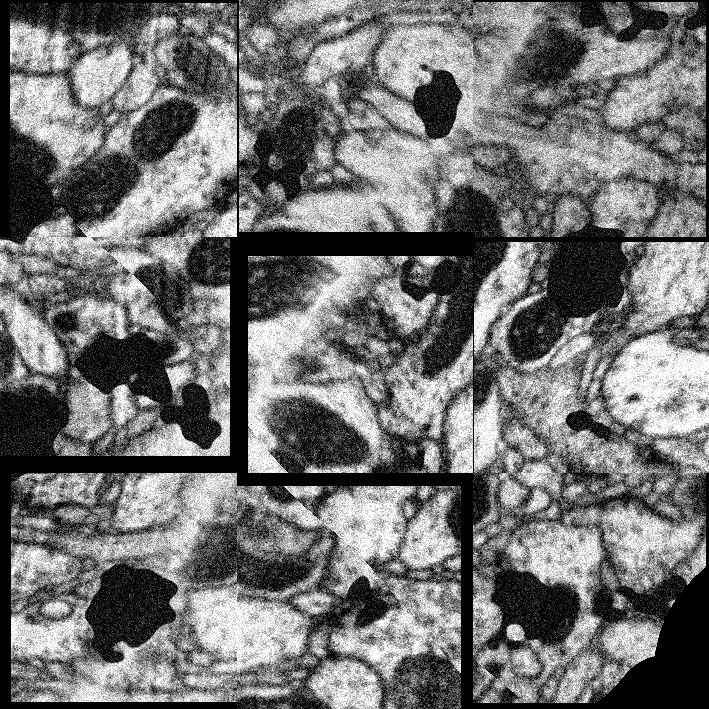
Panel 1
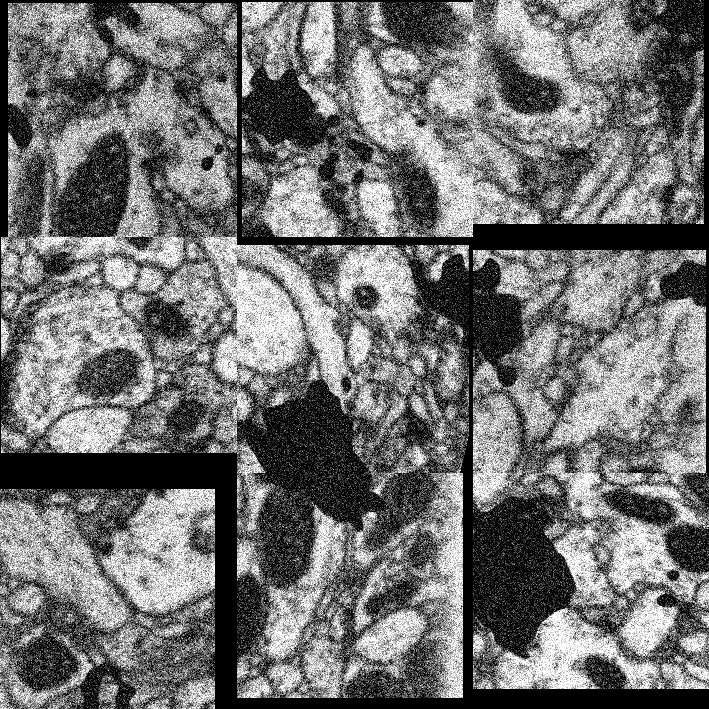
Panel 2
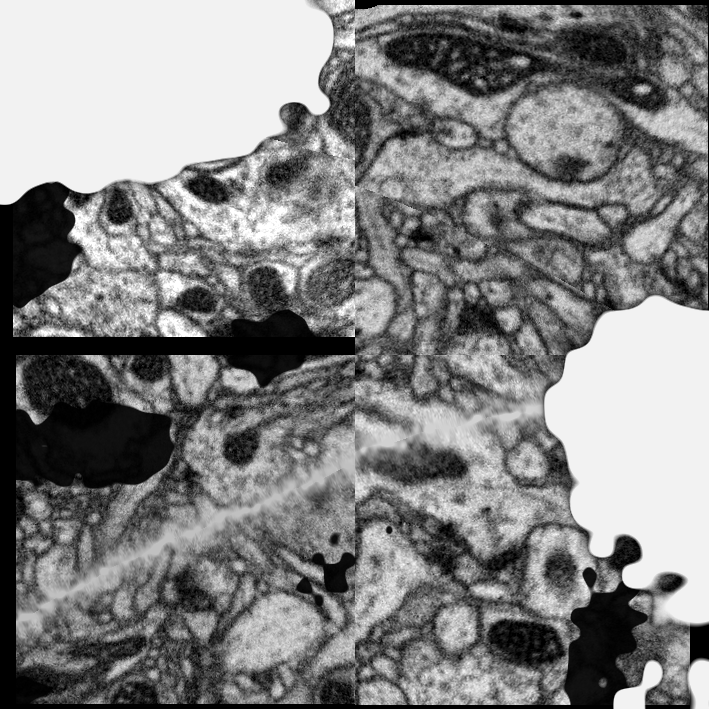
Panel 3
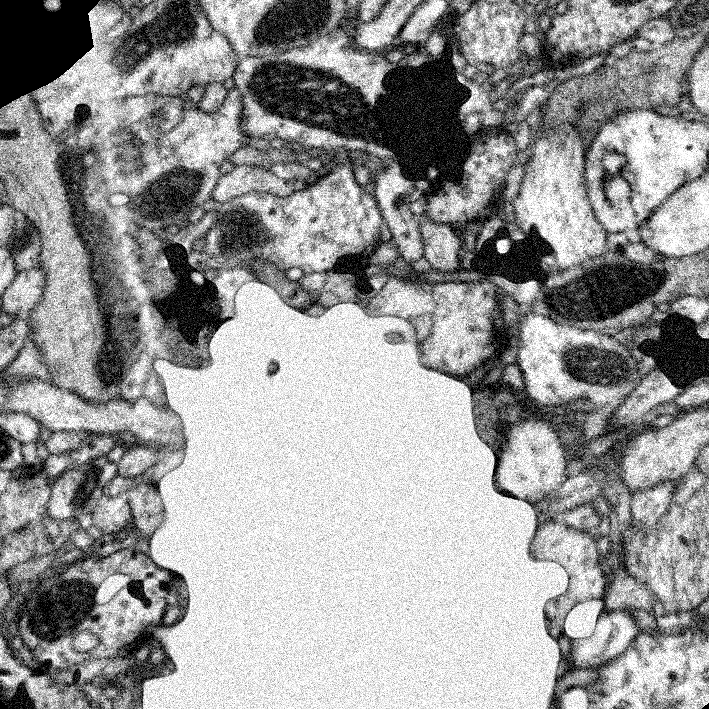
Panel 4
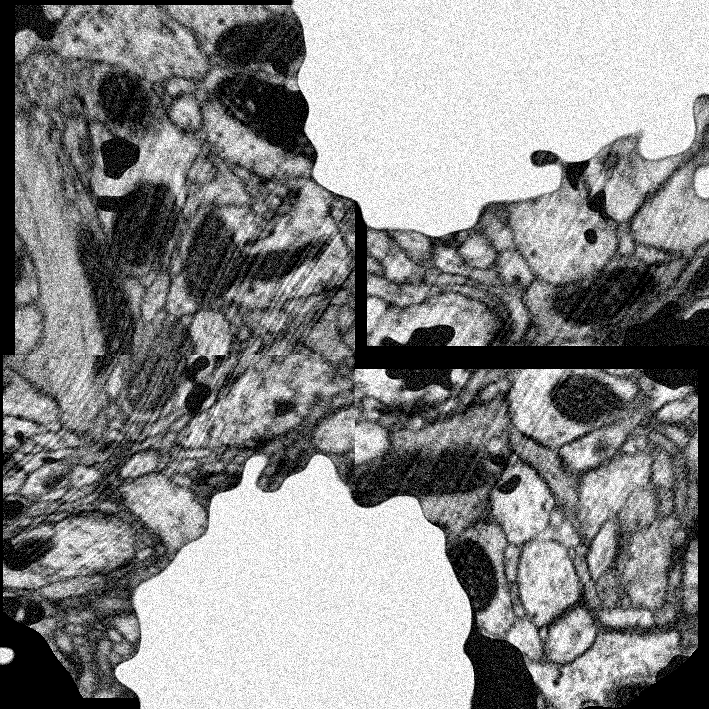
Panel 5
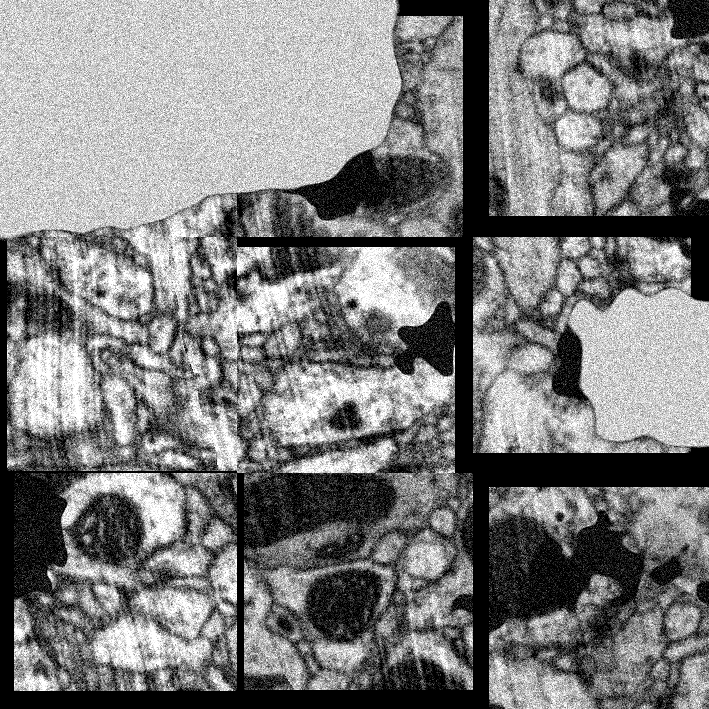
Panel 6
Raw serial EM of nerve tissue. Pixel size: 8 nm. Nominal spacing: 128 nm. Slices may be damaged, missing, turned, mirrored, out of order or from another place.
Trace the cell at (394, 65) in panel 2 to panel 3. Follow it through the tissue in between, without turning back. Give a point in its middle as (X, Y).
(532, 346)

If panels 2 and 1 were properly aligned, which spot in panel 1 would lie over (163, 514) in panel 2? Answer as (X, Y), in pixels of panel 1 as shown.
(694, 367)

